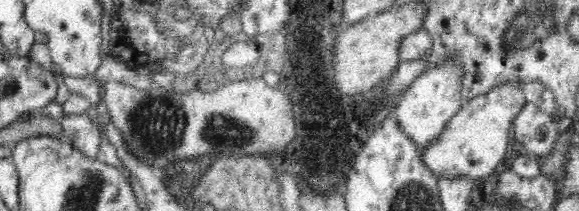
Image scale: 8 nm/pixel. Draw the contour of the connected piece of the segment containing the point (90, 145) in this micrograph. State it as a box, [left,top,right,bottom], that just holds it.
[60,112,100,159]

